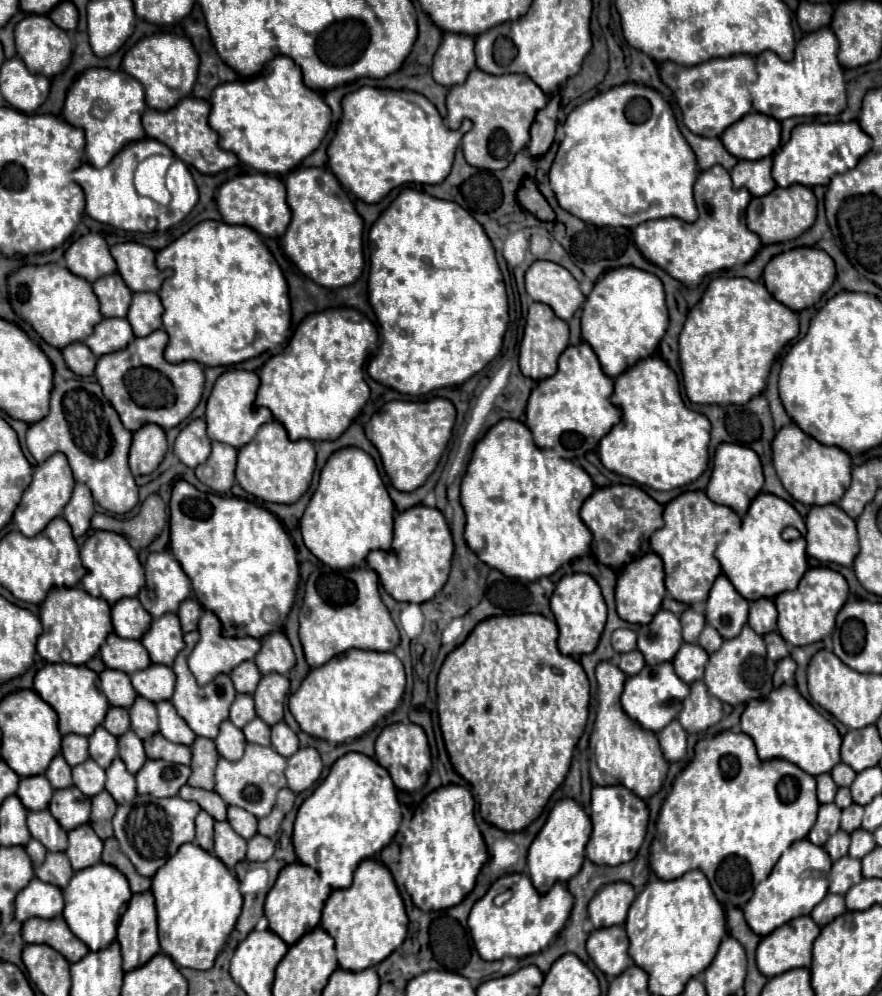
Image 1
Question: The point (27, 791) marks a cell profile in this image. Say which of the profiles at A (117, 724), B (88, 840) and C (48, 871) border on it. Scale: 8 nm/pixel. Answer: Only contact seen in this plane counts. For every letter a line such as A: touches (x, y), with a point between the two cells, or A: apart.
A: apart
B: apart
C: apart

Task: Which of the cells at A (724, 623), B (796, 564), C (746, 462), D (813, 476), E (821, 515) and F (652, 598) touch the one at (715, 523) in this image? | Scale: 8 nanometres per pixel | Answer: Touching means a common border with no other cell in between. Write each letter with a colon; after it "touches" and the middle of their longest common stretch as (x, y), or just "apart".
A: touches (711, 587)
B: touches (721, 541)
C: touches (723, 504)
D: apart
E: apart
F: touches (663, 569)

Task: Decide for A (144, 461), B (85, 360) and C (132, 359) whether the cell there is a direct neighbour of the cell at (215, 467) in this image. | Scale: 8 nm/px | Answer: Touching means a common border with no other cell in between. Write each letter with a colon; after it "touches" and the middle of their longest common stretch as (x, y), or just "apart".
A: apart
B: apart
C: apart

